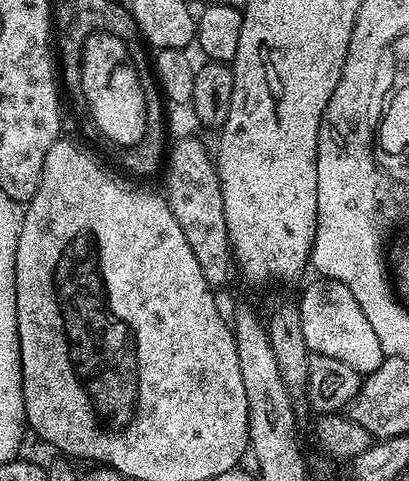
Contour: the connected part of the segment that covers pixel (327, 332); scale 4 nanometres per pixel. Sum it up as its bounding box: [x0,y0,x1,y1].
[297,278,384,374]

